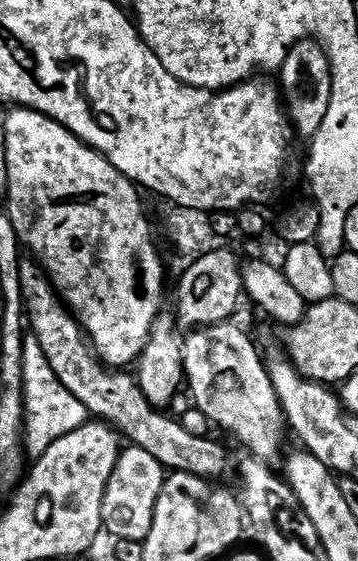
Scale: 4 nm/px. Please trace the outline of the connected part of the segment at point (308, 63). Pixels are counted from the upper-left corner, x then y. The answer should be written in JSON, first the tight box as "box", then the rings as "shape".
{"box":[277,38,331,142],"shape":[[[304,38],[292,44],[287,50],[283,67],[277,73],[281,85],[281,96],[285,101],[287,115],[296,137],[309,142],[321,130],[325,122],[325,114],[331,101],[331,63],[323,53],[320,44],[310,38]]]}

